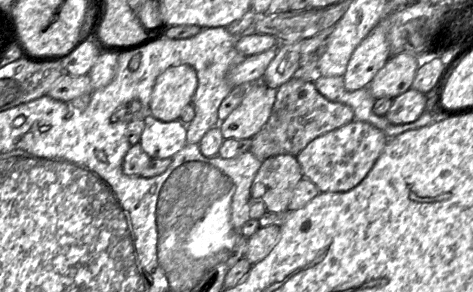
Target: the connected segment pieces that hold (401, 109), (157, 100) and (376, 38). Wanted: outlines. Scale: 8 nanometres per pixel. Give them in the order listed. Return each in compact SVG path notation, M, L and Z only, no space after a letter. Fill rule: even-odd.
M411 88L397 96L384 115L392 124L407 124L416 121L425 113L425 94Z
M186 64L169 67L156 79L150 114L164 122L179 120L183 108L191 104L197 86L193 67Z
M385 18L372 29L352 53L343 76L346 89L356 91L368 87L389 58Z

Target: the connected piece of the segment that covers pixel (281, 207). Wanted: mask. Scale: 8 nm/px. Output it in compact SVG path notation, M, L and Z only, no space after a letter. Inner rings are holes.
M279 154L264 161L251 187L253 200L261 200L267 212L288 211L294 189L303 179L303 172L296 156Z

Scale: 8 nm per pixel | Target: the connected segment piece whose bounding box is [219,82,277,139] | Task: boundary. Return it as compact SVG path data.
M257 82L225 120L219 122L224 139L248 139L261 131L275 103L277 89Z

